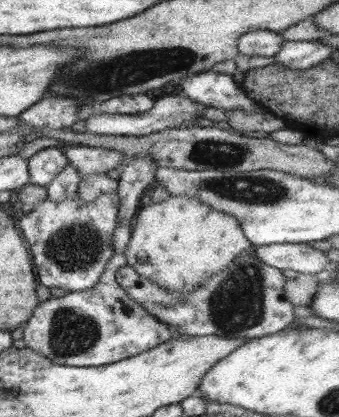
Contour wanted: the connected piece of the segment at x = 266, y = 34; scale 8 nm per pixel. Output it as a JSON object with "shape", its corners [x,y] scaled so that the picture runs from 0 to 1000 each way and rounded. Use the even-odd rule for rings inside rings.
{"shape":[[[779,70],[720,79],[702,94],[699,115],[732,137],[802,137],[832,118],[832,82]]]}

